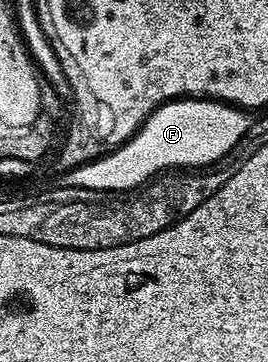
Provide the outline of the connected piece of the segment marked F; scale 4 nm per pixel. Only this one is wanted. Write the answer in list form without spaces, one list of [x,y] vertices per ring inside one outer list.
[[[186,98],[158,107],[128,141],[111,148],[104,155],[75,166],[64,174],[67,189],[136,189],[166,171],[208,167],[228,156],[248,131],[251,122],[242,108],[226,102]]]

